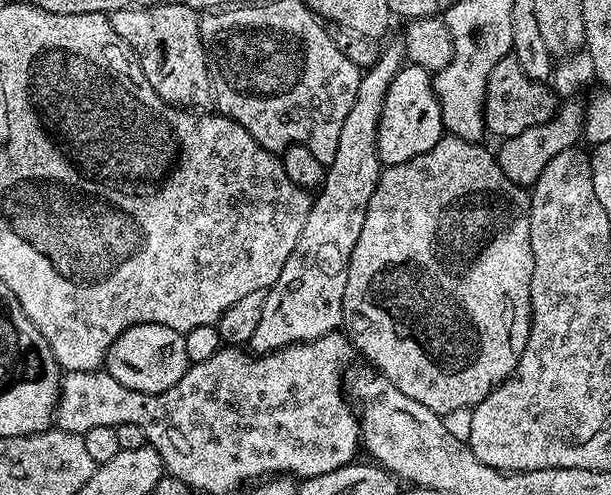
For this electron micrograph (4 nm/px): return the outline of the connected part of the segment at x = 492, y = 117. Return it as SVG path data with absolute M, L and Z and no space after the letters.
M511 53L504 55L491 69L485 86L485 129L490 136L498 135L504 141L523 133L523 129L554 122L559 111L559 99L552 86L540 79L527 77L519 61Z

